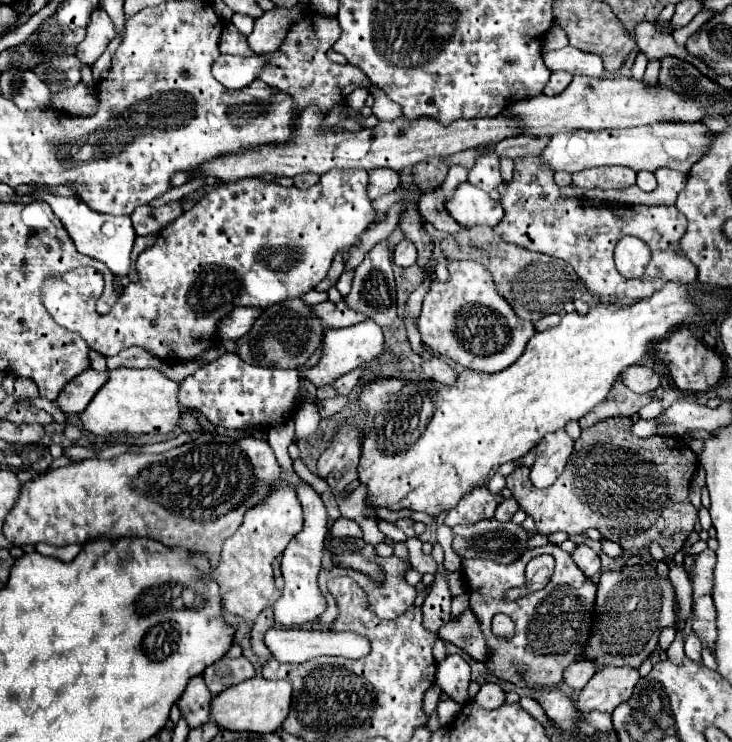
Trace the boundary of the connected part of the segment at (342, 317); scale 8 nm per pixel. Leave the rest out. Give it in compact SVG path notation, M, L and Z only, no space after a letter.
M323 301L311 307L311 313L321 321L325 329L341 329L341 327L351 327L355 323L365 321L361 313L355 313L347 309L345 301L339 301L337 305L331 301Z

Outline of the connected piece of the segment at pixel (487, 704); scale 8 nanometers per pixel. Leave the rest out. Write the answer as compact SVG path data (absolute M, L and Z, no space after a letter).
M483 683L475 695L475 703L485 709L495 709L505 701L505 693L497 683Z

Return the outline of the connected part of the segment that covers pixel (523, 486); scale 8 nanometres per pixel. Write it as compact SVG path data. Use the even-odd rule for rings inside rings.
M613 419L601 421L599 425L581 431L581 437L575 441L573 455L569 457L565 471L557 477L557 481L547 489L533 487L529 479L529 467L517 467L507 477L507 487L513 497L519 499L519 507L535 519L535 529L541 535L551 535L557 531L565 531L569 535L581 535L589 527L601 531L603 539L621 545L623 551L631 551L643 555L649 551L651 543L659 543L667 555L667 561L681 549L677 547L677 539L671 533L689 535L697 521L697 509L689 501L689 483L693 473L697 471L699 459L685 445L685 441L675 437L647 437L639 439L629 433L629 419Z

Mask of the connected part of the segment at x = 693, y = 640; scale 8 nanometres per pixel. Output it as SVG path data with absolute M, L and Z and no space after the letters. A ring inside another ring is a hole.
M691 631L685 639L685 653L693 659L693 661L701 661L701 641L697 637L695 631Z

